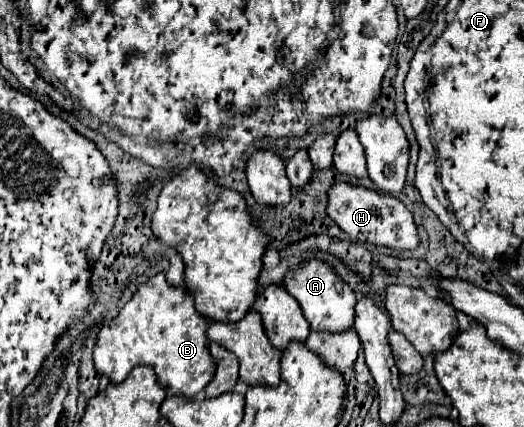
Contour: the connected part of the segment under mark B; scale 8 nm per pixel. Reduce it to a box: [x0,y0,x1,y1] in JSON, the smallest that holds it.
[94,274,216,398]

